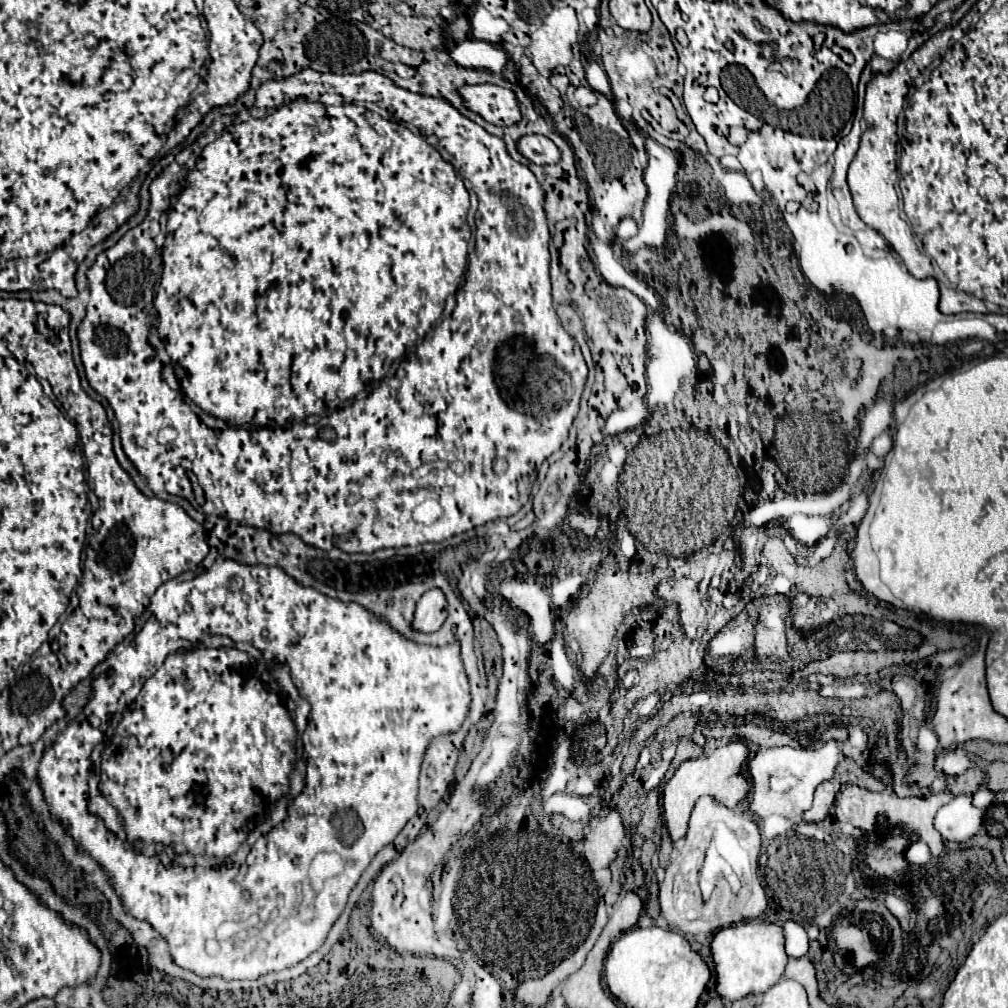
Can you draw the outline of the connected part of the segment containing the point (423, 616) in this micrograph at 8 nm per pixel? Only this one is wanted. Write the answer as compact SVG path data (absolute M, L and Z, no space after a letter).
M439 587L429 589L417 603L413 625L423 633L433 633L447 617L447 599Z

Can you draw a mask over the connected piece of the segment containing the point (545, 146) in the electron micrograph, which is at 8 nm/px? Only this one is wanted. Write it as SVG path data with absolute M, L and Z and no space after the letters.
M525 135L519 139L519 151L535 165L547 165L547 163L559 163L561 151L557 145L547 139L545 135Z

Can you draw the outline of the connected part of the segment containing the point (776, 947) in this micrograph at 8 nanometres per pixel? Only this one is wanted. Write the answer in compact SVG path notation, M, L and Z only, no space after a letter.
M743 921L721 929L711 943L717 993L725 1001L735 1001L749 993L765 993L783 977L783 969L789 959L783 941L783 927L765 921Z

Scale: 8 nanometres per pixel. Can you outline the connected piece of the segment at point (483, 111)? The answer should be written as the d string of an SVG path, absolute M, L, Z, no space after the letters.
M483 83L483 85L465 85L459 89L465 105L479 113L485 121L507 127L521 121L521 109L517 95L511 89Z

